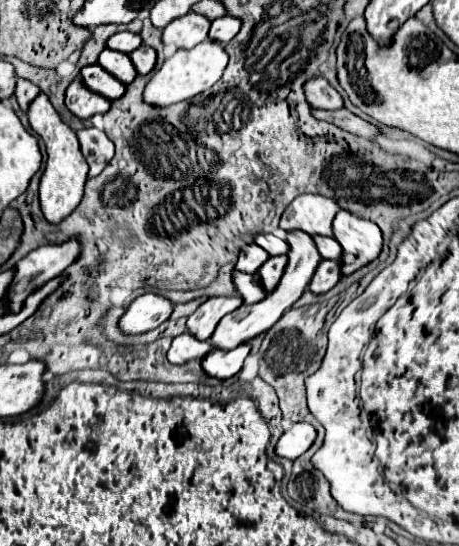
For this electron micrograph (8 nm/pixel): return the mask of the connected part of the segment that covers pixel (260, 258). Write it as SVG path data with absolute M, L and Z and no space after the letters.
M251 243L251 245L245 245L239 253L239 259L235 263L235 269L237 271L243 271L243 273L257 273L257 269L269 259L269 253L265 253L265 249L261 249L259 245Z

